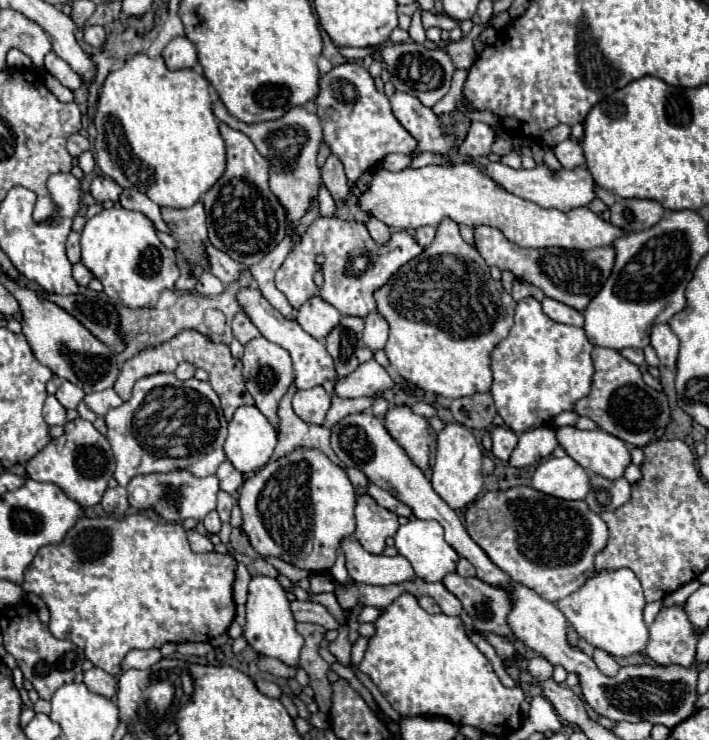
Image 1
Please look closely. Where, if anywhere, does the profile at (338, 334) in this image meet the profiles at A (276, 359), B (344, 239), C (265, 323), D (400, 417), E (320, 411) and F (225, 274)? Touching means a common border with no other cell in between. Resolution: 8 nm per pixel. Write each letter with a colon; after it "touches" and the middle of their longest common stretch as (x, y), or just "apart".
A: apart
B: touches (352, 316)
C: touches (331, 357)
D: apart
E: apart
F: apart

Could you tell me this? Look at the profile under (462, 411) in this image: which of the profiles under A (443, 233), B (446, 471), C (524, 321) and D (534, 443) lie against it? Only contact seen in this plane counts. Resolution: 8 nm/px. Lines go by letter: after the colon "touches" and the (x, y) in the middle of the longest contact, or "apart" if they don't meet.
A: touches (468, 395)
B: touches (466, 427)
C: touches (493, 401)
D: apart

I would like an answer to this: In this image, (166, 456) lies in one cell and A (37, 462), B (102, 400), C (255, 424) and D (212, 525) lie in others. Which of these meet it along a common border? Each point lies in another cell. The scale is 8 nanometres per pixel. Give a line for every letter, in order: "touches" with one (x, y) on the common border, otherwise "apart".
A: touches (112, 454)
B: touches (113, 408)
C: touches (224, 441)
D: apart

